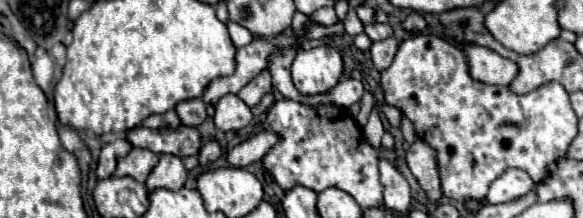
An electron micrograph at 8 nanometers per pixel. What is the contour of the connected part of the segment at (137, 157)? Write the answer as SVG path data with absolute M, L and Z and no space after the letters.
M133 148L123 160L119 160L115 176L131 176L137 182L145 182L153 166L159 162L159 156L153 154L151 150L141 150Z

